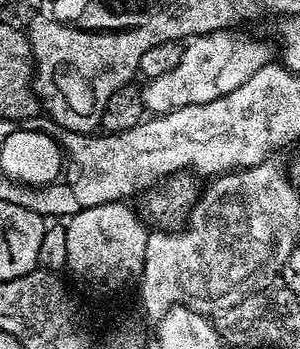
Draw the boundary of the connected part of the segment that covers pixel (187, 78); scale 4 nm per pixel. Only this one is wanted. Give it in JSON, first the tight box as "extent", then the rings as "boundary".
{"extent":[142,30,272,115],"boundary":[[[218,30],[212,34],[202,34],[190,39],[183,46],[181,64],[165,76],[150,79],[142,87],[143,109],[148,115],[168,114],[177,108],[189,104],[209,104],[221,96],[229,96],[233,88],[241,88],[257,68],[272,65],[271,46],[267,42],[258,42],[255,38],[246,38],[231,30]]]}

